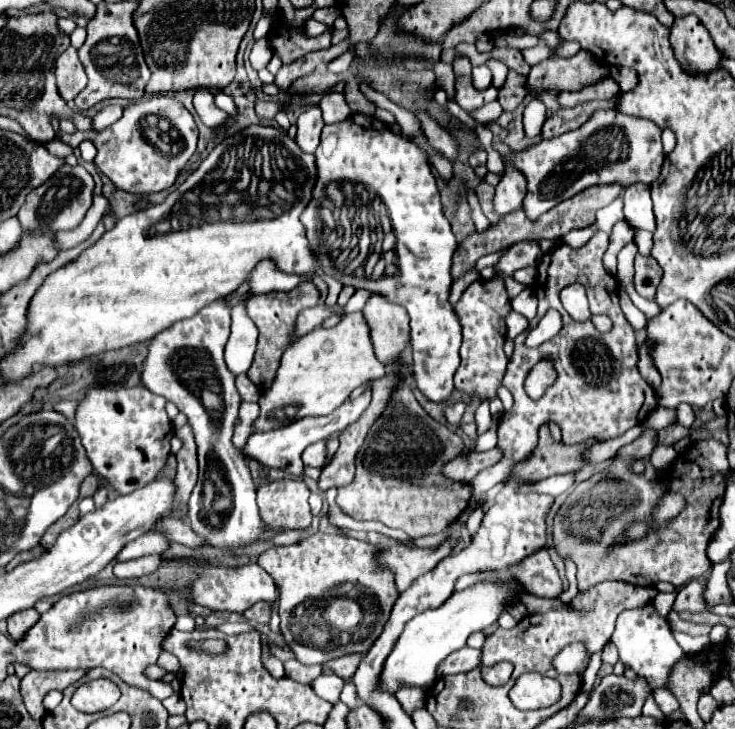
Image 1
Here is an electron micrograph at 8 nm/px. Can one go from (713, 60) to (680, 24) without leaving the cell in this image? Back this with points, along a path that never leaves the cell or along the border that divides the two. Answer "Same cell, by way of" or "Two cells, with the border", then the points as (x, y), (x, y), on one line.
Same cell, by way of (708, 60)

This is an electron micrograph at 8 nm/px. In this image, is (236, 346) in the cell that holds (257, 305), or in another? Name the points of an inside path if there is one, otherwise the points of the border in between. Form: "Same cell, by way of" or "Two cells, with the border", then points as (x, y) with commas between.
Two cells, with the border (246, 373), (251, 368), (254, 359), (254, 354), (256, 351), (256, 344), (258, 341), (257, 326), (247, 313), (246, 304), (248, 299)

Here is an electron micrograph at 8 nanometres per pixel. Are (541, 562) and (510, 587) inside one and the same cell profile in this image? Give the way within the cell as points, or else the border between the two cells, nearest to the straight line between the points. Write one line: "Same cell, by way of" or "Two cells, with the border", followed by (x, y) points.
Two cells, with the border (508, 574), (510, 576), (516, 576), (518, 580), (520, 580), (522, 584), (524, 584), (526, 588), (529, 589), (529, 592)

